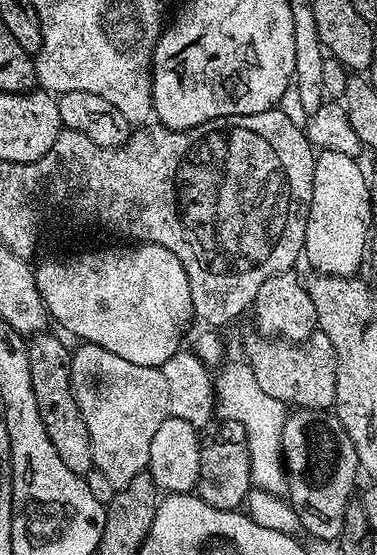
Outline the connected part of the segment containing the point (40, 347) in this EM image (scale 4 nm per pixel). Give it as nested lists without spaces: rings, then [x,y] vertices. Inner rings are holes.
[[[37,332],[27,339],[30,352],[30,378],[34,380],[34,400],[38,400],[38,412],[42,412],[42,424],[46,424],[46,432],[54,443],[58,457],[70,468],[70,472],[81,476],[93,473],[92,448],[90,446],[90,432],[86,432],[86,420],[82,420],[82,412],[76,403],[76,397],[72,391],[72,356],[69,347],[64,347],[61,335],[48,334],[49,332]]]

